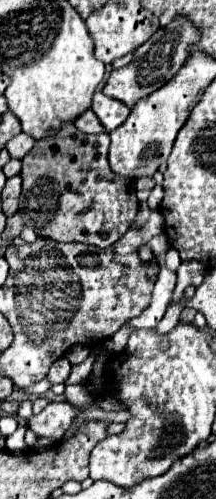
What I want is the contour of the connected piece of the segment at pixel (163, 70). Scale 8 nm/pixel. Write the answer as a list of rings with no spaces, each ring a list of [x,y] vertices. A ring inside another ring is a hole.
[[[175,17],[175,21],[171,21],[171,25],[167,25],[167,29],[159,29],[159,33],[155,33],[143,47],[139,47],[135,51],[135,55],[137,55],[135,61],[131,61],[129,65],[125,65],[121,69],[111,71],[109,81],[103,87],[103,93],[107,97],[119,99],[121,103],[133,107],[141,97],[151,95],[153,91],[157,91],[159,87],[163,87],[167,81],[171,81],[175,77],[175,73],[181,69],[181,65],[187,59],[187,49],[195,41],[199,41],[199,29],[195,29],[195,25],[191,25],[191,21],[183,21],[183,17]]]

